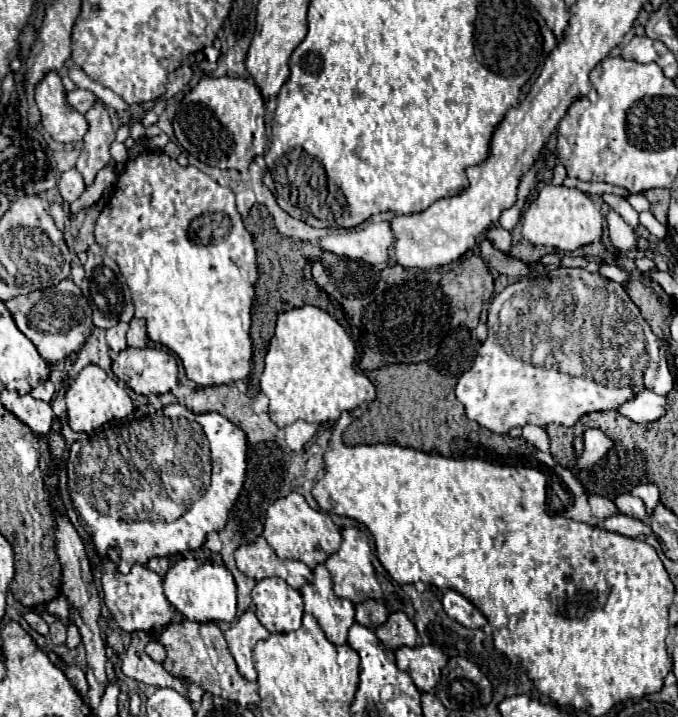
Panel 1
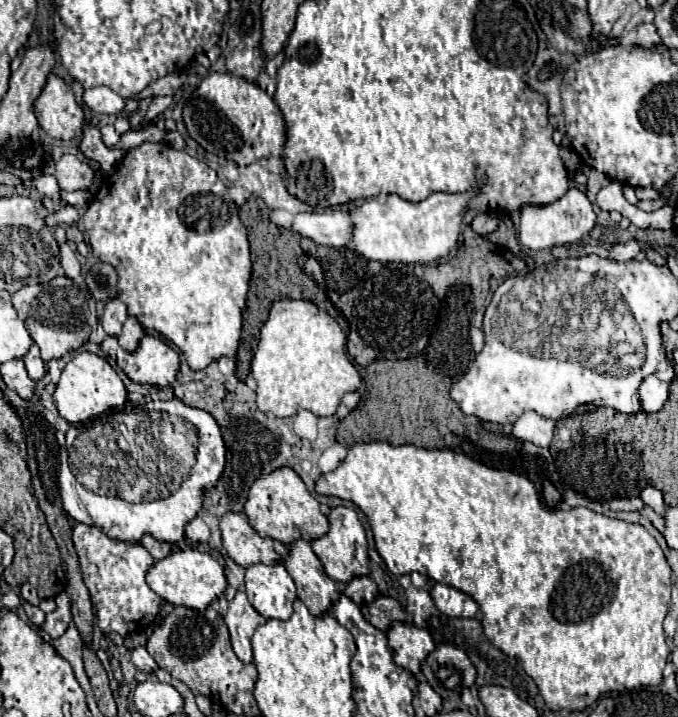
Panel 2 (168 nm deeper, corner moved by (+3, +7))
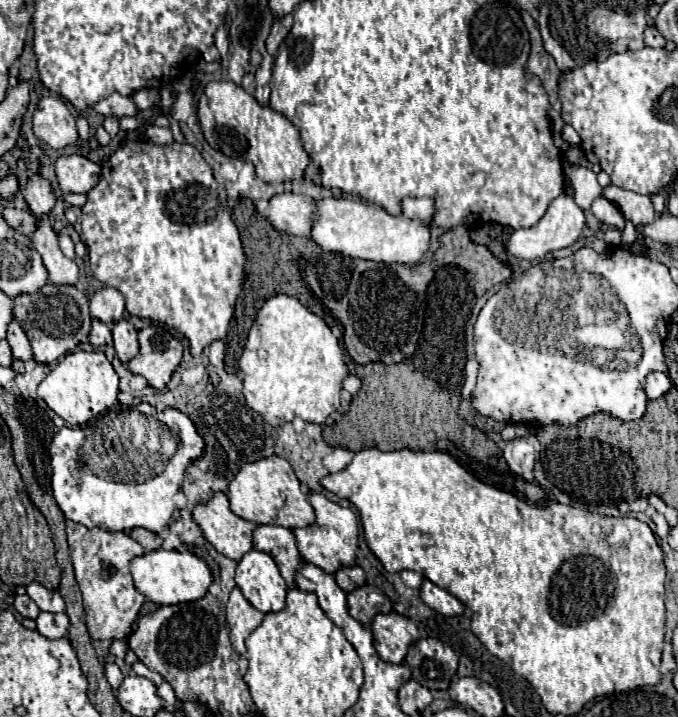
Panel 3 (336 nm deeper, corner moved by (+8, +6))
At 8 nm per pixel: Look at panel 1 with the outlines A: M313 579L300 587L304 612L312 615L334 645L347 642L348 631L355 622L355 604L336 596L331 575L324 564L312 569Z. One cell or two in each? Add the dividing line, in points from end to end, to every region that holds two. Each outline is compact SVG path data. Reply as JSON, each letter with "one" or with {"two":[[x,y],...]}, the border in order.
{"A":"one"}

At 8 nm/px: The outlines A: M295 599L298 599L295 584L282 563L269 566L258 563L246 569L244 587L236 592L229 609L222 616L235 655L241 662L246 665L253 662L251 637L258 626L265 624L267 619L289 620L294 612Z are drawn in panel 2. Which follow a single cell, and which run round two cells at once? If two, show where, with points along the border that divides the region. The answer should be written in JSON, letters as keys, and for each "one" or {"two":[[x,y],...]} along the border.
{"A":{"two":[[243,588],[248,601],[266,619]]}}

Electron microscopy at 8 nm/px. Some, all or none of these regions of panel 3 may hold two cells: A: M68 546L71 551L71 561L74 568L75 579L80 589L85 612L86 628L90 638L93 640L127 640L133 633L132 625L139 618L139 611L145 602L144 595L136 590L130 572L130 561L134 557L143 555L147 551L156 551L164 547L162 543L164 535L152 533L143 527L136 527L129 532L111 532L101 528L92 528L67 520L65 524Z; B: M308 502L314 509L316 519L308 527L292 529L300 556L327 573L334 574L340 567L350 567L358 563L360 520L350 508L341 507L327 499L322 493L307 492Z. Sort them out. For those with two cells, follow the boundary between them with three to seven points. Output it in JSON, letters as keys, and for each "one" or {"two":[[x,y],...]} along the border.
{"A":{"two":[[129,532],[128,534],[142,547],[144,552]]},"B":"one"}

